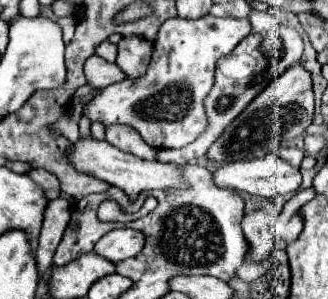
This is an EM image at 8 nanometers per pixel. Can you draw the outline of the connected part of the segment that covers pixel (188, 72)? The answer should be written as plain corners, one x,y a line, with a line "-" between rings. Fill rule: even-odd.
200,17
196,21
190,19
168,19
162,23
160,33
154,41
154,53
152,53
152,61
150,67
146,71
144,77
140,79
124,79
118,83
112,83
104,89
100,89
86,105
82,115
90,119
90,123
98,121
106,127
110,125
130,125
132,129
136,129
140,133
140,137
144,139
146,145
154,147
154,149
174,149
174,147
186,147
188,143
192,143
194,139
198,139
206,127
208,127
208,119
206,119
206,111
204,111
204,97
211,90
214,84
214,69
216,69
216,61
224,55
228,55
244,37
250,35
250,21
248,19
220,19
220,17

